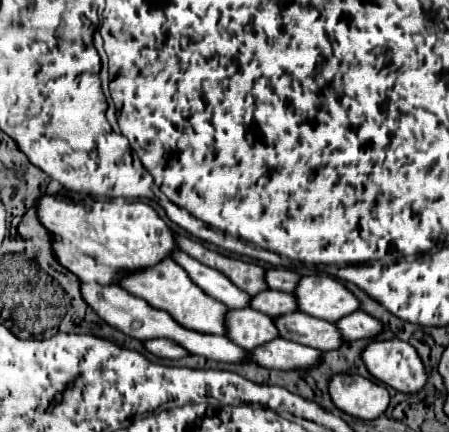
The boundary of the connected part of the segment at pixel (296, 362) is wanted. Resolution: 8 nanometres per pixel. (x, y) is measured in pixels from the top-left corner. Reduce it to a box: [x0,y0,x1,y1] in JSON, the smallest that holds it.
[251,340,323,370]

